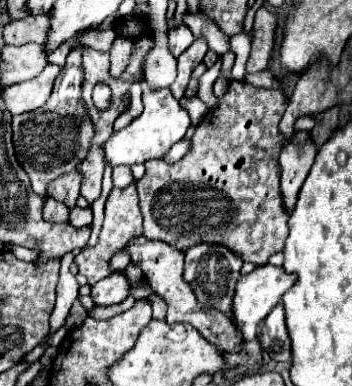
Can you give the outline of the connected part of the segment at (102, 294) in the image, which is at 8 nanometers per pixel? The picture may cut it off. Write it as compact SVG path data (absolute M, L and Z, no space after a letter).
M113 272L111 276L91 286L91 296L97 306L119 304L129 296L129 282L123 272Z

